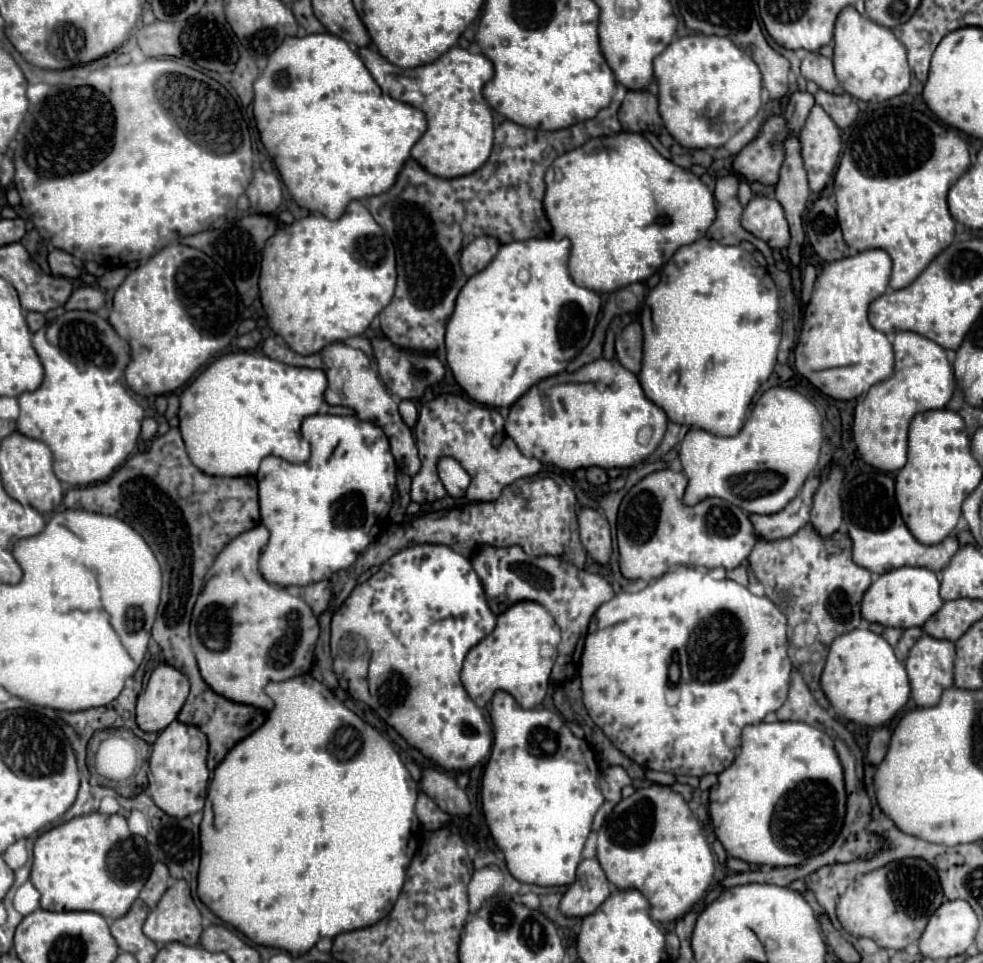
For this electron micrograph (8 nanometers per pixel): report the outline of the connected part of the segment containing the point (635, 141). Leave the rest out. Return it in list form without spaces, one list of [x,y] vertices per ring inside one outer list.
[[[619,133],[617,137],[603,137],[601,141],[597,141],[597,149],[595,149],[595,141],[589,141],[585,147],[581,149],[575,149],[567,155],[561,155],[557,157],[551,167],[547,169],[547,175],[545,175],[545,183],[547,183],[547,193],[545,193],[545,199],[543,199],[543,205],[545,205],[545,213],[553,225],[553,239],[569,239],[571,241],[571,257],[569,257],[569,273],[571,273],[571,279],[577,283],[577,285],[583,285],[585,289],[591,289],[591,291],[597,291],[597,293],[609,293],[609,291],[615,291],[619,287],[625,287],[625,285],[631,285],[631,283],[637,283],[637,281],[645,281],[647,277],[651,277],[681,245],[689,245],[697,239],[701,239],[709,225],[715,221],[715,199],[711,195],[711,191],[701,183],[701,179],[693,173],[689,173],[687,169],[683,167],[677,167],[675,163],[667,161],[665,157],[661,157],[653,147],[651,143],[639,135],[639,133]]]

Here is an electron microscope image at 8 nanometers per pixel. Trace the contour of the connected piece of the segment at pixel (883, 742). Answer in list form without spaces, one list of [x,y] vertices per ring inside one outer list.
[[[881,727],[881,729],[875,729],[875,733],[871,735],[869,739],[869,745],[867,745],[867,761],[871,765],[879,765],[887,753],[887,747],[889,747],[889,741],[891,741],[891,733],[889,729]]]

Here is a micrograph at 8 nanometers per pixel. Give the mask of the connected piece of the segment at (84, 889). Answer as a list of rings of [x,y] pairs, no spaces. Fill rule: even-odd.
[[[91,813],[61,823],[59,827],[53,827],[35,841],[31,883],[41,893],[41,907],[47,911],[95,911],[103,917],[115,919],[123,917],[123,913],[127,913],[127,909],[139,897],[139,891],[149,877],[149,871],[151,859],[147,843],[143,837],[137,835],[135,849],[135,837],[127,827],[127,819],[121,815]]]

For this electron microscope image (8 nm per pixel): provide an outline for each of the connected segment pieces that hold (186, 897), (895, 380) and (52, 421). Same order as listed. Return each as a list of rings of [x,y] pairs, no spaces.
[[[183,879],[165,891],[143,925],[143,933],[155,943],[179,941],[183,945],[197,945],[201,931],[201,913]]]
[[[899,331],[893,349],[893,377],[873,385],[869,393],[858,400],[853,420],[853,441],[863,461],[887,473],[899,471],[907,462],[908,428],[913,415],[943,409],[953,395],[953,369],[941,345],[919,333]]]
[[[103,319],[103,329],[99,329],[99,341],[91,341],[91,345],[87,345],[87,357],[83,359],[67,357],[67,353],[61,353],[59,349],[55,349],[55,345],[51,345],[45,339],[45,329],[39,329],[33,335],[33,347],[43,363],[45,379],[39,389],[31,393],[23,393],[19,397],[21,415],[17,419],[17,431],[49,445],[55,459],[53,463],[55,475],[61,479],[61,482],[67,481],[69,485],[89,485],[95,481],[109,479],[113,471],[121,467],[134,453],[137,437],[141,431],[141,419],[143,419],[143,407],[135,401],[133,395],[129,395],[131,391],[126,388],[125,379],[123,379],[123,369],[127,367],[131,359],[129,343],[115,333],[109,321]]]

